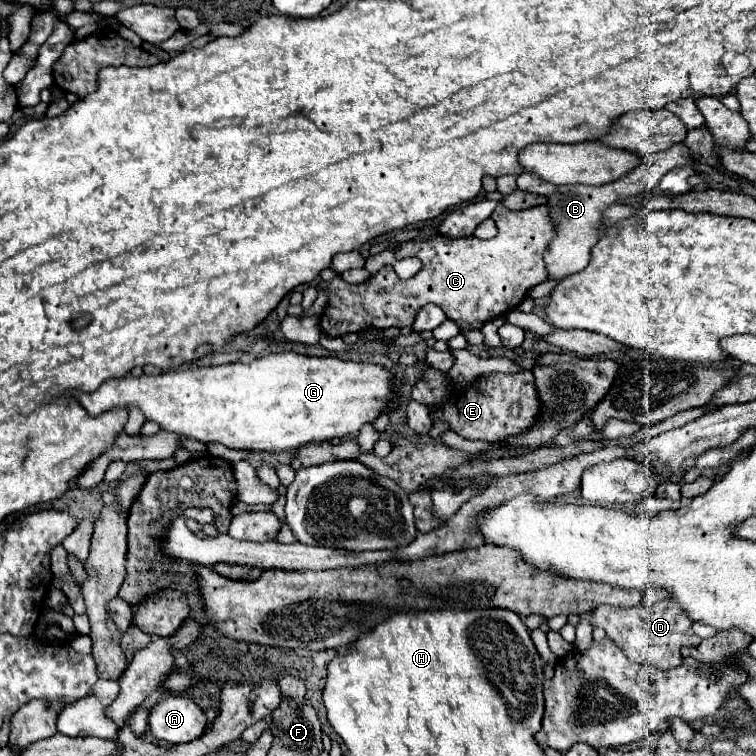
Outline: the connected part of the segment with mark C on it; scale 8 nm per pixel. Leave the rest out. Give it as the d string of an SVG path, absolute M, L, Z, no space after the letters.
M499 204L491 216L497 224L497 236L491 240L479 240L475 236L449 238L433 236L423 242L405 242L397 248L395 258L419 258L423 268L409 280L397 278L393 266L383 266L363 284L347 284L341 276L335 276L329 284L321 282L319 288L329 292L327 306L321 314L319 328L331 338L339 338L349 332L361 334L365 328L403 328L411 326L421 306L433 302L447 318L467 328L473 322L489 322L493 316L503 316L517 308L529 288L547 280L543 252L553 240L553 222L549 208L535 206L529 210L507 210Z

